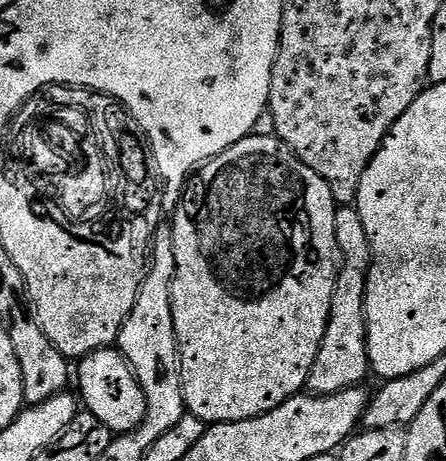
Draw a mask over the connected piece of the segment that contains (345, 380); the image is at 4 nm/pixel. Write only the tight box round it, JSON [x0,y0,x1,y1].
[307,206,372,396]

